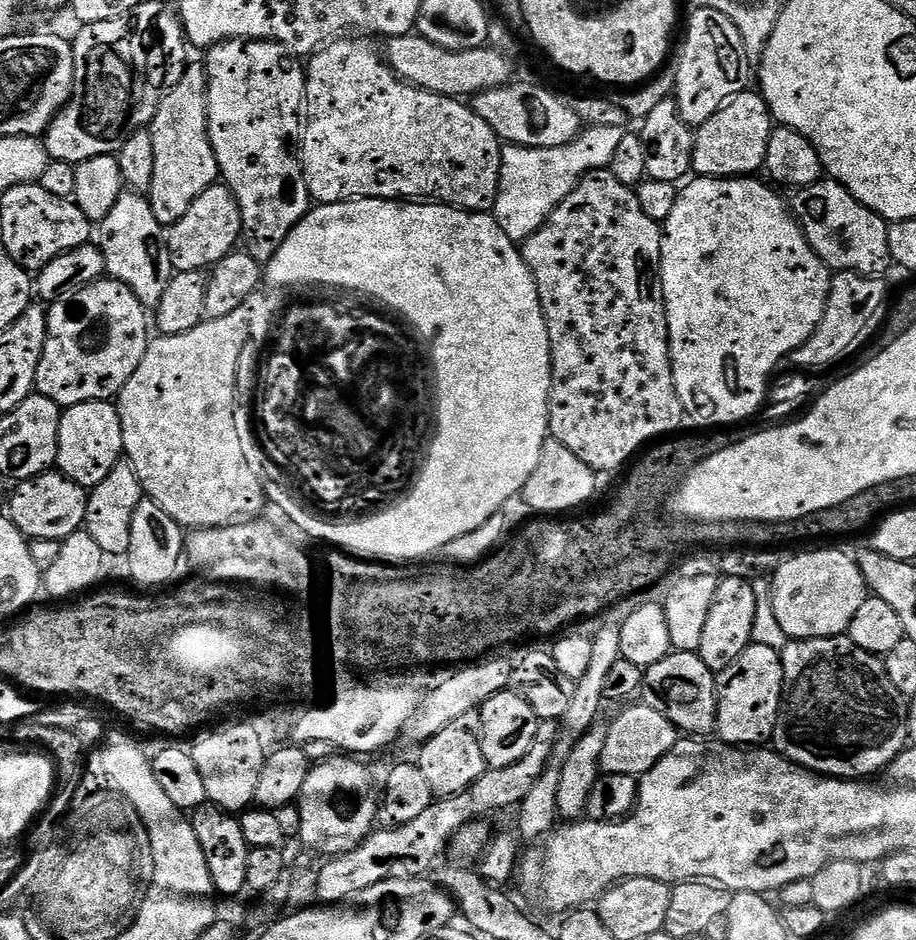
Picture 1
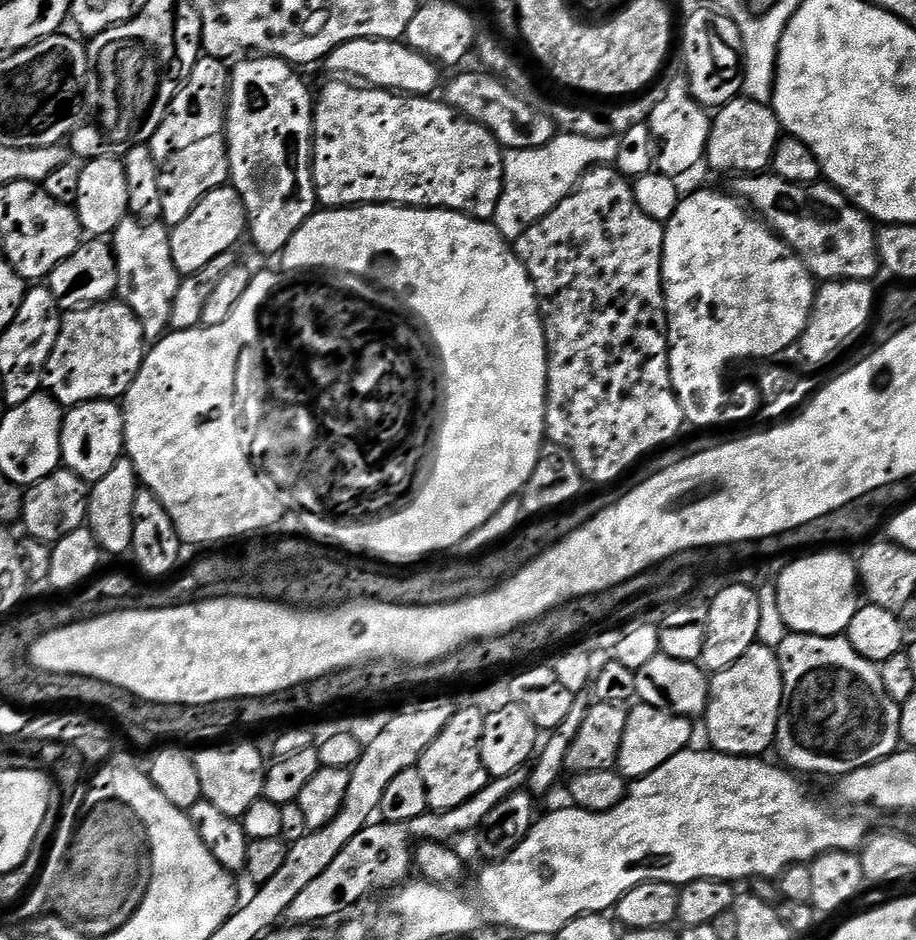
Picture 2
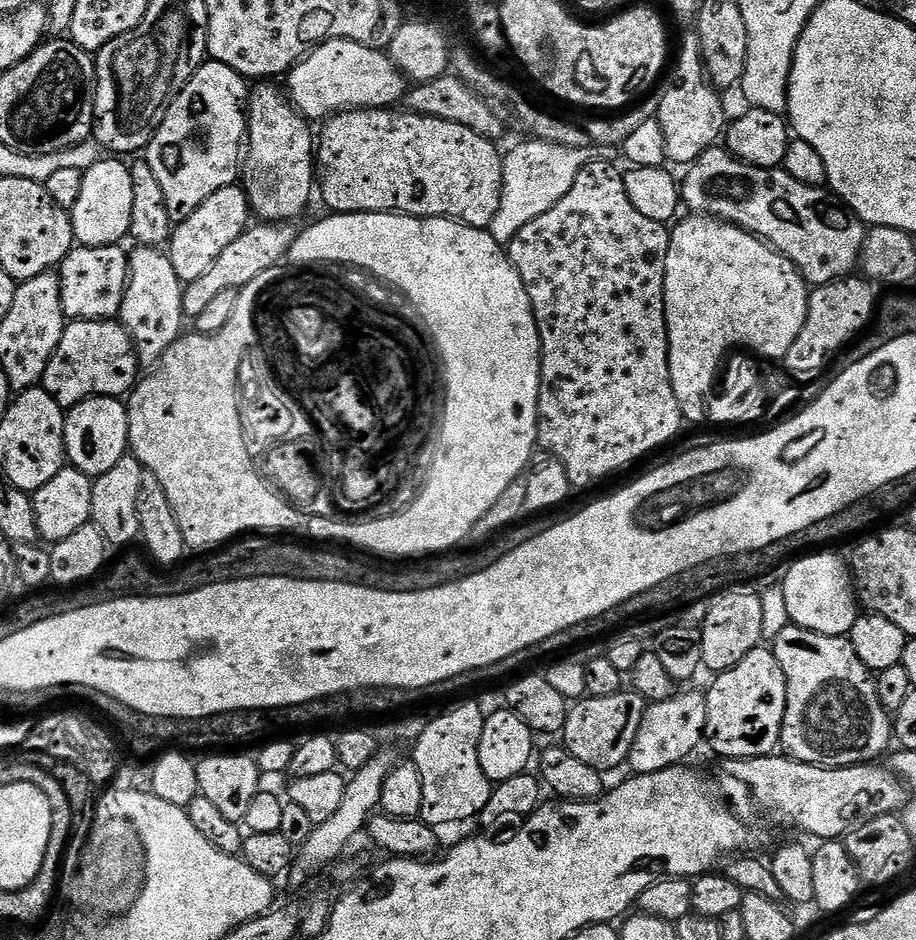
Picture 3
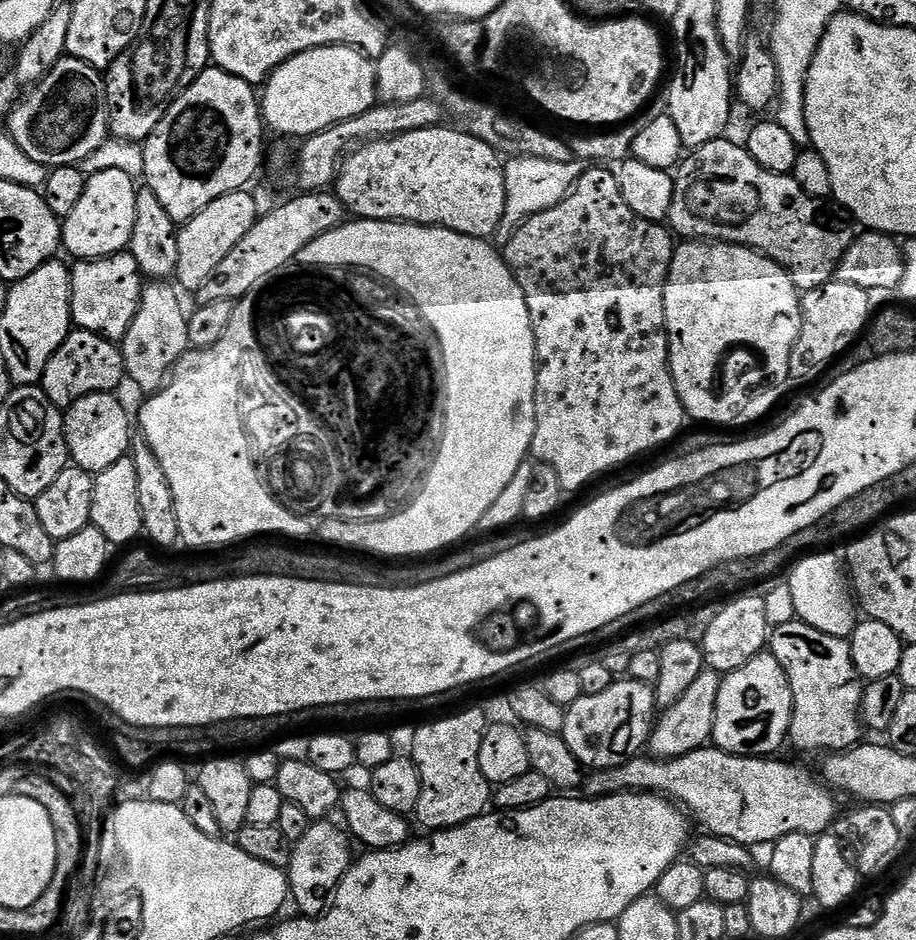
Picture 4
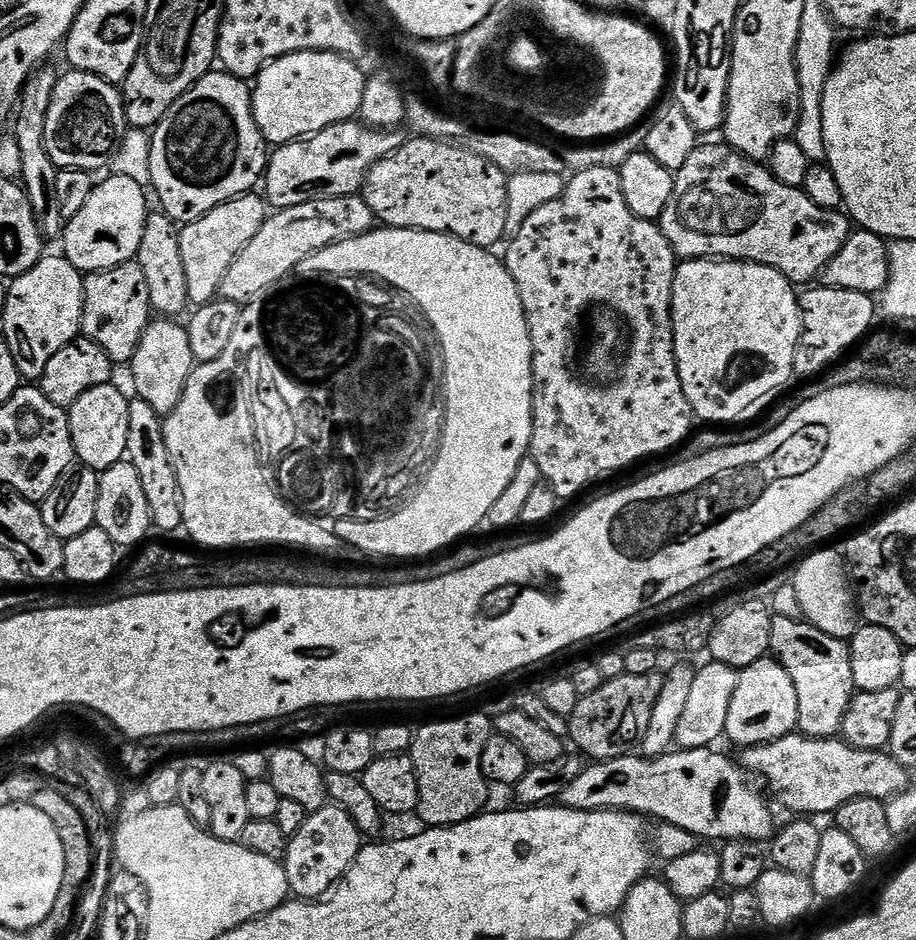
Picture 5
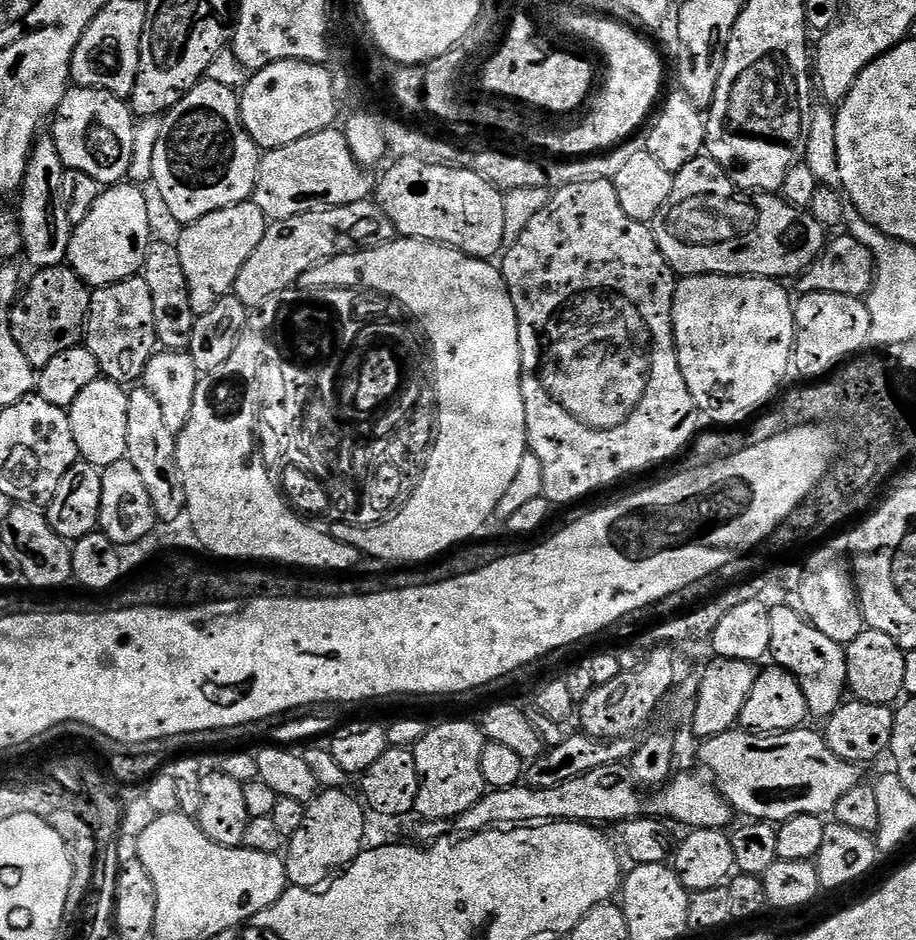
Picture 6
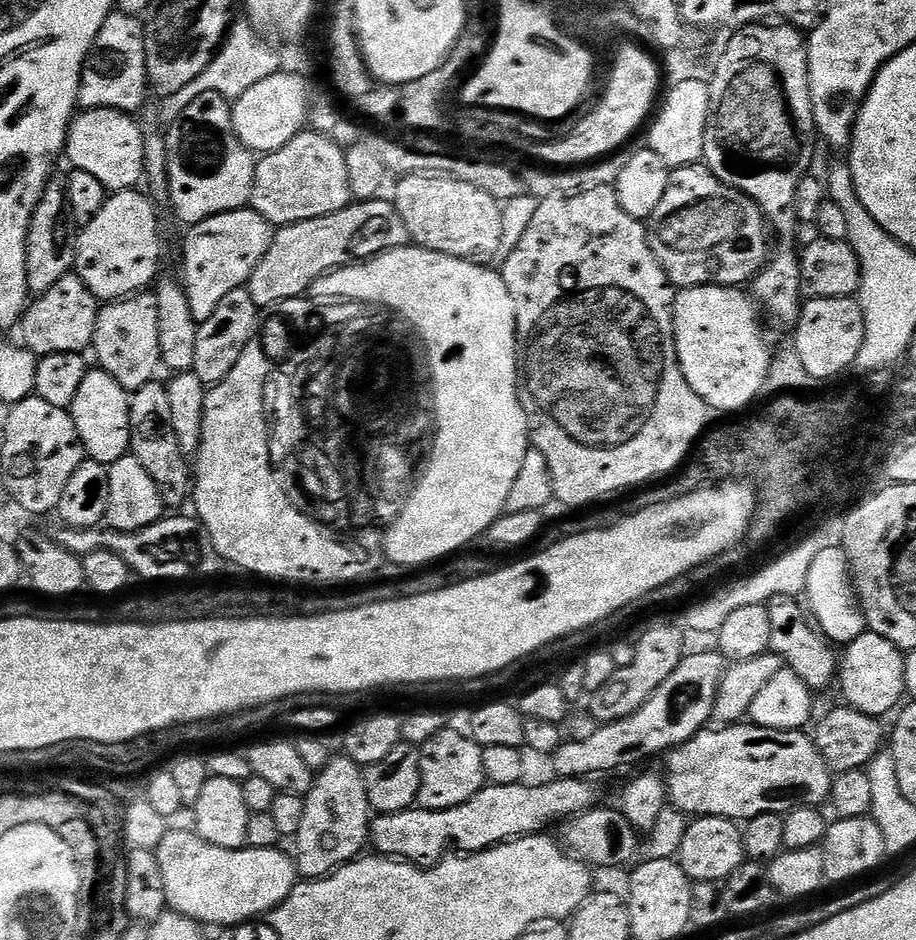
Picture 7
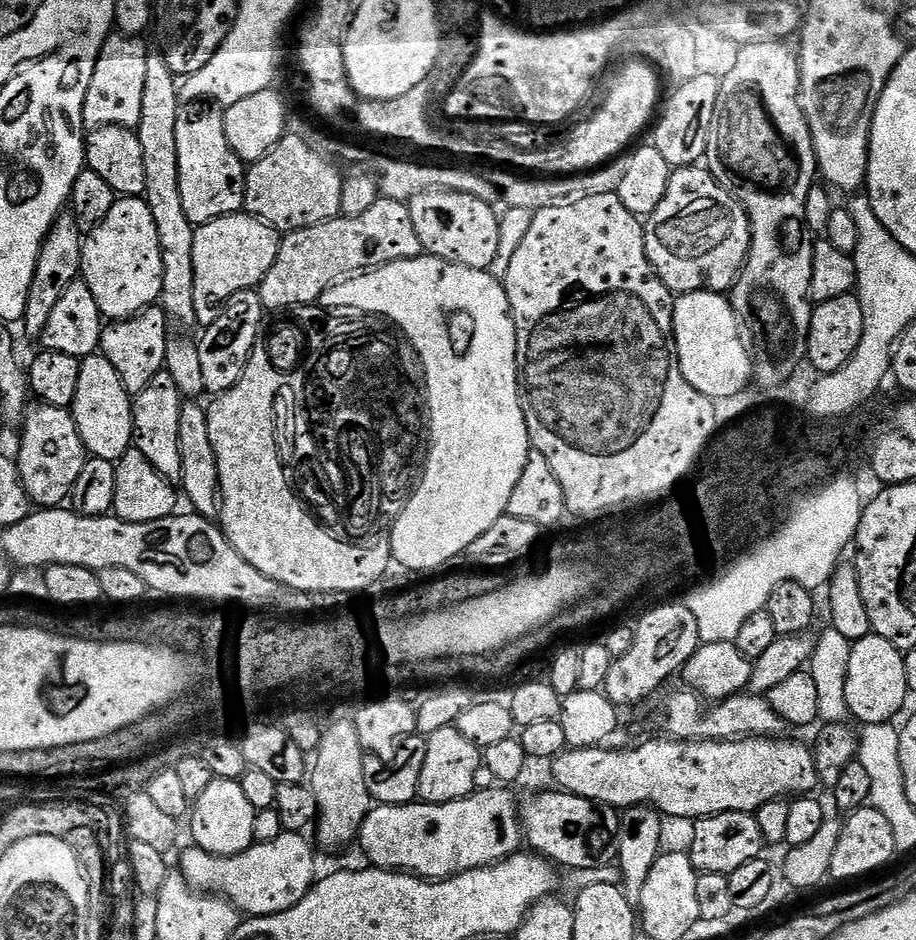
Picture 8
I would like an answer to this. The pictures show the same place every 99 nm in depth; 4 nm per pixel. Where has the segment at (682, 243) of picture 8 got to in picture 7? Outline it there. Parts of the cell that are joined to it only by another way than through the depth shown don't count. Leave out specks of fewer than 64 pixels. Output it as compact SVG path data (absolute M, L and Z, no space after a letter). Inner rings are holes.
M703 163L671 169L666 194L662 202L658 202L658 210L654 210L650 221L652 249L677 289L697 288L703 284L717 284L723 288L747 285L769 259L768 236L770 240L766 217L760 207L750 197L723 184Z

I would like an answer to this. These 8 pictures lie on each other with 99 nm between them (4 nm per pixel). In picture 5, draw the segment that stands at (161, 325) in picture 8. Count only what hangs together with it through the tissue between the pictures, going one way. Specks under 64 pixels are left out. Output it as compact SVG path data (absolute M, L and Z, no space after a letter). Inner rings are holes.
M136 260L114 266L114 270L89 272L84 276L84 313L80 326L87 339L106 350L113 365L131 365L138 342L148 328L152 315L146 274L142 274L142 266Z

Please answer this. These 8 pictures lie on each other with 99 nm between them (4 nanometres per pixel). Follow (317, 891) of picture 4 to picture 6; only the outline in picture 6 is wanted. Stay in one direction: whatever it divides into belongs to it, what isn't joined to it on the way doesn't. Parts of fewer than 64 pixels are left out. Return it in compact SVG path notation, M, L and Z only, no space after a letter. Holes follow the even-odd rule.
M329 788L321 791L306 806L306 818L302 818L302 826L298 826L296 833L287 837L286 851L282 856L291 887L319 889L349 864L353 864L360 857L360 853L365 851L366 808L350 793L351 791L342 788Z

